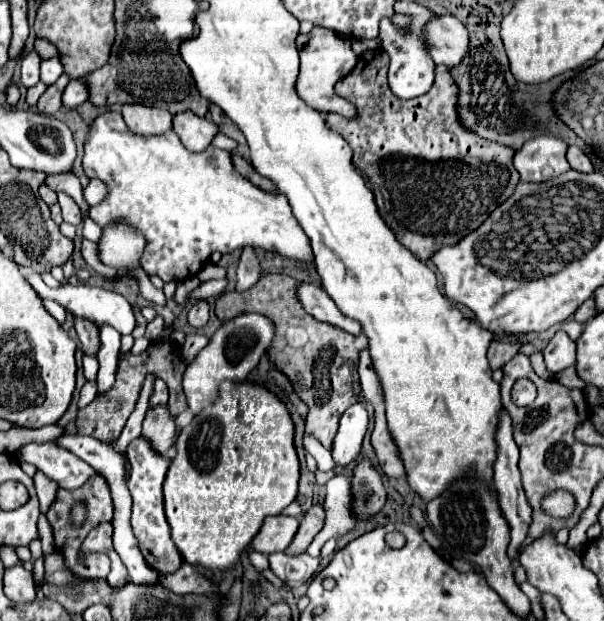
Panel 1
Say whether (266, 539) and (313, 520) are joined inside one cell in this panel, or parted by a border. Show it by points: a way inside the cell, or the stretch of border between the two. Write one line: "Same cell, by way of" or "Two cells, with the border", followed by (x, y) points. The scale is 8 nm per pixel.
Two cells, with the border (284, 552), (288, 548), (288, 546), (291, 543), (293, 543), (294, 537), (297, 535), (300, 526), (300, 518)

